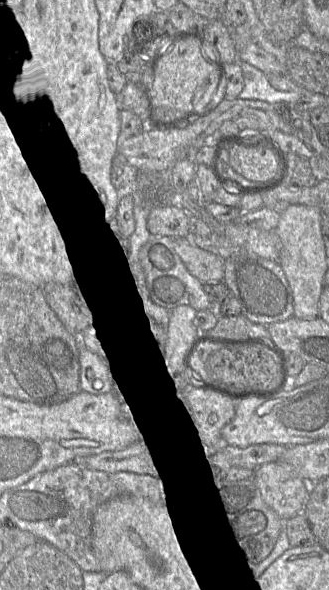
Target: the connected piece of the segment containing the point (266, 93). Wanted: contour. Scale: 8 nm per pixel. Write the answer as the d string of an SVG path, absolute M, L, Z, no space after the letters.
M240 61L240 66L243 72L244 88L239 99L261 100L271 104L286 103L289 109L294 108L294 105L301 98L299 92L293 91L278 91L271 86L267 75L252 66L251 64Z

